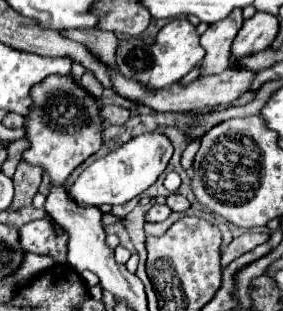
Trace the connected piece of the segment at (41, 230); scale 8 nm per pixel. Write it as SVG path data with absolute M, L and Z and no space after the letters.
M33 220L19 228L19 244L25 252L51 254L57 262L67 258L67 234L55 234L49 220Z

